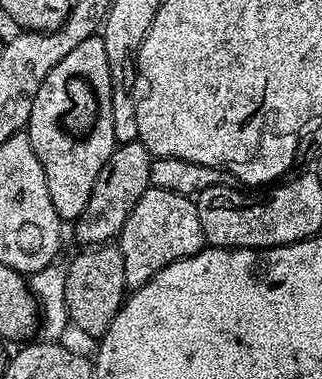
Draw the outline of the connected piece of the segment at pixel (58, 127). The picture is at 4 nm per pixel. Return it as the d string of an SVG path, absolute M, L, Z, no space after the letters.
M92 38L81 42L72 52L65 54L65 58L61 58L53 70L49 70L49 78L41 82L41 90L37 90L37 98L33 98L33 114L29 114L25 131L45 170L45 182L49 182L49 198L53 198L53 210L57 210L60 221L73 222L85 210L89 194L93 194L93 182L97 182L101 166L109 162L117 146L113 134L109 58L105 54L102 39Z

